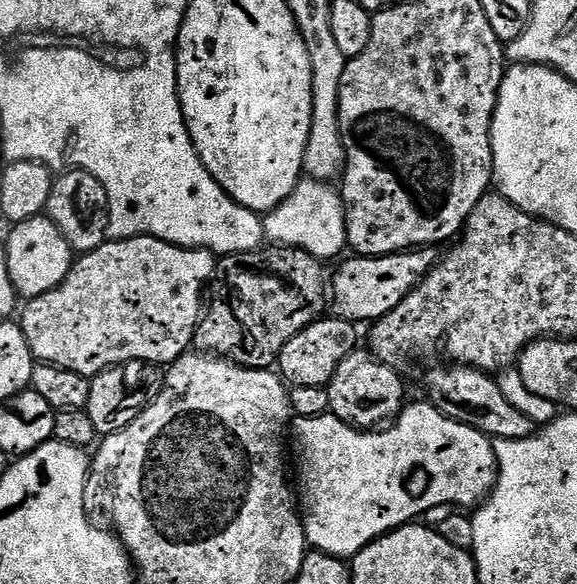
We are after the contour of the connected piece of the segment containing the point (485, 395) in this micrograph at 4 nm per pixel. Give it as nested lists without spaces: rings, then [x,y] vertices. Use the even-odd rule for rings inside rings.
[[[446,366],[450,368],[434,368],[426,376],[426,392],[429,403],[441,410],[449,420],[455,420],[461,424],[472,426],[480,430],[485,436],[494,440],[527,440],[535,435],[536,423],[530,417],[526,417],[520,410],[512,406],[504,394],[501,393],[499,381],[493,375],[483,372],[479,368],[467,368],[465,366]]]

